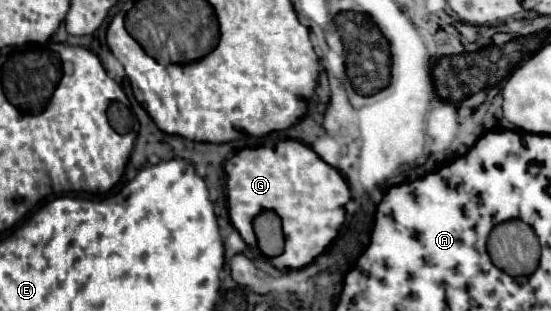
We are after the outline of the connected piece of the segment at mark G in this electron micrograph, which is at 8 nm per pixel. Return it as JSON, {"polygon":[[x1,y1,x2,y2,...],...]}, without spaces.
{"polygon":[[282,140,276,146,260,146,260,148,244,148,238,154,234,154,224,164,226,172,226,198,228,198,228,216,234,228,240,232,242,240,254,248,256,238,250,226,250,218,254,218,262,210,274,210,282,218,282,228,286,236,284,252,270,262,276,268,304,268,308,266,318,254,324,252,324,248,336,238,344,218,346,218,346,202,350,200,350,190,346,180,340,176,336,168,326,164,310,146,298,142,298,140]]}

